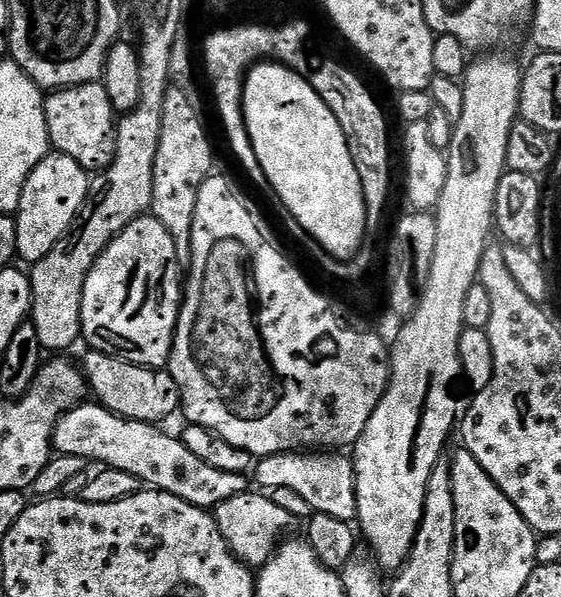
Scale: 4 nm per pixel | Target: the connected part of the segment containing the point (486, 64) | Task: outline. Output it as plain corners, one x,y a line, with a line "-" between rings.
485,52
474,57
465,71
463,112
453,127
453,139
447,149
447,184
443,184
443,196
439,196
435,207
435,252
429,261
429,275
417,299
417,310
398,332
397,343
394,346
392,343
389,387
351,450
357,489
355,522
378,567
385,572
400,570
409,558
417,529
423,520
427,480
431,480
431,472
442,461
445,441
452,430
454,433
459,422
453,385
459,382
461,372
459,336
466,329
463,303
467,300
467,292
471,292
477,282
483,252
490,245
489,233
492,235
495,230
495,192
499,188
499,180
507,172
507,136
511,136
511,128
519,121
521,109
522,63
517,63
509,54
497,53
501,52

